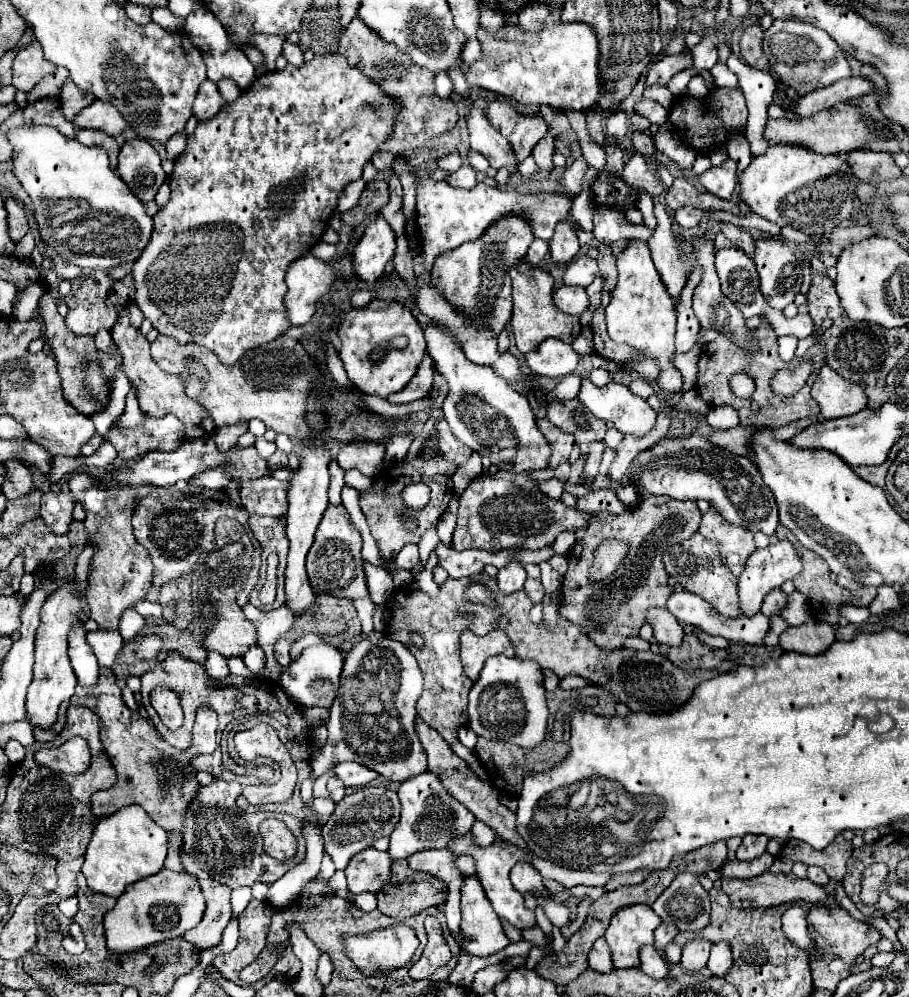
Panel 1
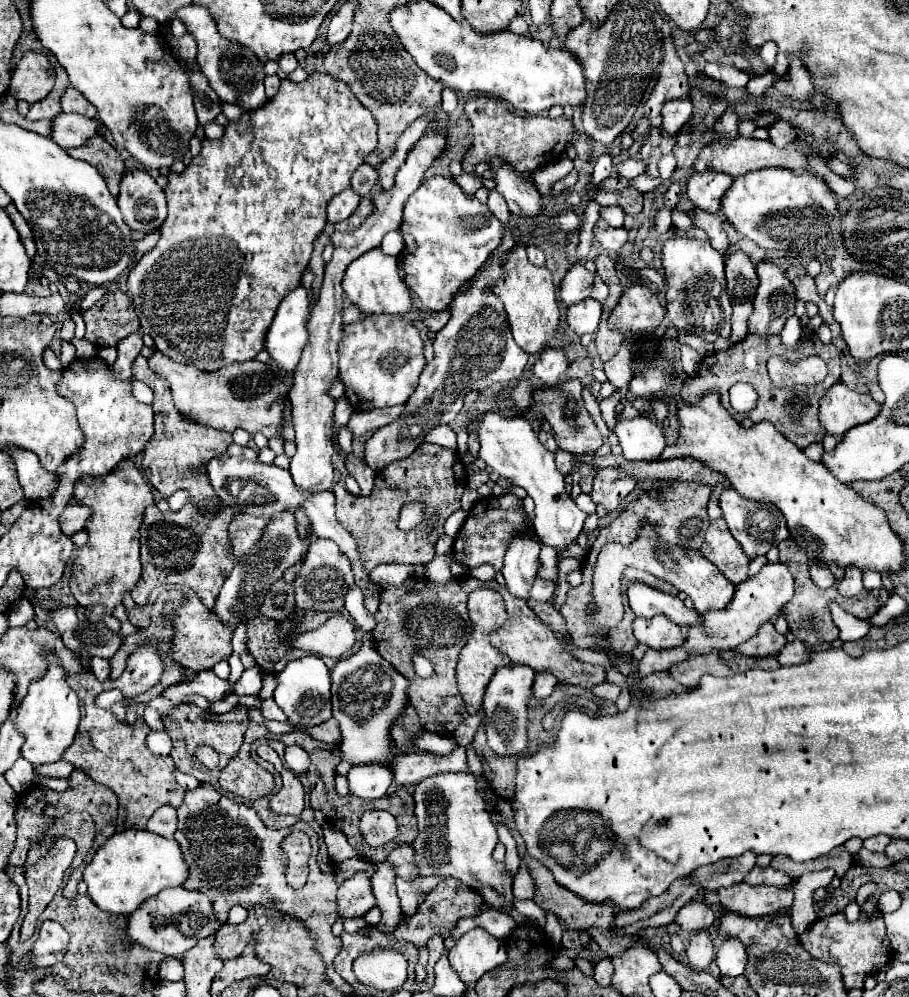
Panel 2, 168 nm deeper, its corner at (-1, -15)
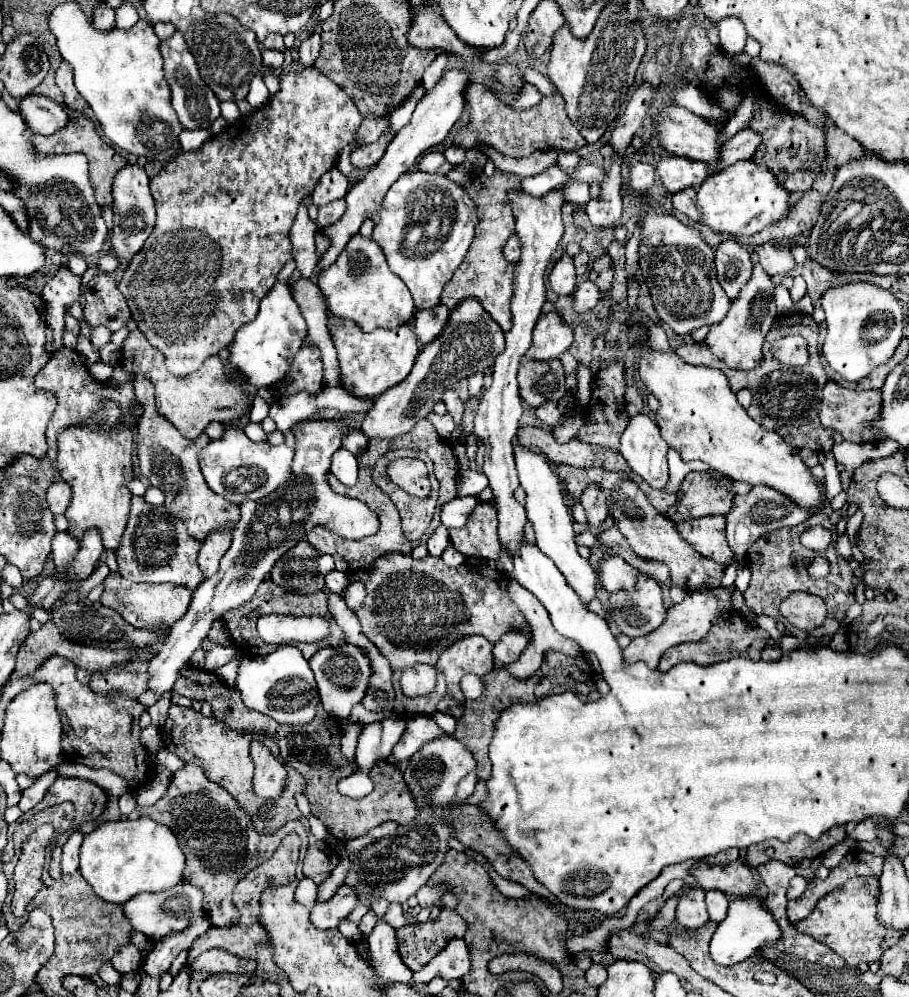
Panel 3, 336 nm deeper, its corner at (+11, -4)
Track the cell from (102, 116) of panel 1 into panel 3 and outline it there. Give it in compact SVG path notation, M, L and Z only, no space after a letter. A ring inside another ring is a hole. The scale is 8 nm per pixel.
M28 95L18 101L18 113L32 133L52 135L66 125L68 111L42 95Z

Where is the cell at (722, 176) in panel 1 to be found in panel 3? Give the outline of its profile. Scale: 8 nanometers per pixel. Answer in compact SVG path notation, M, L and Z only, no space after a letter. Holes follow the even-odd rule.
M662 155L656 171L666 187L666 191L676 193L684 187L698 187L706 179L706 163L690 161L688 157Z

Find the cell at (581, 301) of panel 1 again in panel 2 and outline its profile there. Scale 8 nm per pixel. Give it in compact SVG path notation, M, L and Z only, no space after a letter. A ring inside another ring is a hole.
M588 298L582 300L580 304L574 304L568 308L566 312L566 324L578 334L590 334L598 330L598 322L600 322L600 314L602 314L602 304L598 304L596 300Z

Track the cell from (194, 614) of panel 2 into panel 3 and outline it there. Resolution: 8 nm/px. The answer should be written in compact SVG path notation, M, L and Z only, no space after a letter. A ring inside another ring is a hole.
M110 573L104 579L104 593L100 597L100 603L118 611L126 621L130 621L130 625L134 625L138 629L140 627L152 629L158 619L164 619L168 625L178 621L178 617L182 617L182 613L186 613L186 609L188 609L190 593L192 591L186 587L176 587L176 585L166 585L166 583L162 583L162 585L132 583L132 581L124 581L118 573Z

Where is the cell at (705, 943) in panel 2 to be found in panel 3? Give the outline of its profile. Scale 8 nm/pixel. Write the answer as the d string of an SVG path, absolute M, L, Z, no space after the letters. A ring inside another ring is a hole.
M688 887L680 893L680 901L676 907L676 919L678 919L678 925L688 931L698 929L710 919L706 911L704 891L700 887Z

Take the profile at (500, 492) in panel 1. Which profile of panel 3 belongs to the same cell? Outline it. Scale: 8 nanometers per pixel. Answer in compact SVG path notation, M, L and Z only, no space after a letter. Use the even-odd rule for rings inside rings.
M478 503L464 527L450 529L450 541L466 557L496 561L501 553L497 526L497 510L492 503Z

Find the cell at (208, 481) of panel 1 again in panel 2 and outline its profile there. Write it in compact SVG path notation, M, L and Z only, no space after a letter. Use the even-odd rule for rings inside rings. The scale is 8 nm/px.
M178 490L176 494L172 494L168 498L168 504L170 504L170 510L180 510L186 502L190 500L190 494L186 490Z

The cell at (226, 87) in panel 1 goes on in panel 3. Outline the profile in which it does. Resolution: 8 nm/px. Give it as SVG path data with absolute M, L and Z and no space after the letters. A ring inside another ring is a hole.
M224 101L224 103L222 103L222 117L224 117L230 125L236 123L236 121L240 119L240 109L238 109L238 105L232 103L232 101Z

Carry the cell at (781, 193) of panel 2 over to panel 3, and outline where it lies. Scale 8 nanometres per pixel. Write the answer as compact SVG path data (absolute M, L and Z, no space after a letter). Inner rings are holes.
M738 161L736 165L730 165L730 169L708 177L700 187L696 187L696 195L696 207L702 213L702 223L716 233L732 235L734 239L744 239L762 231L770 223L780 221L790 209L790 193L766 167L752 161Z

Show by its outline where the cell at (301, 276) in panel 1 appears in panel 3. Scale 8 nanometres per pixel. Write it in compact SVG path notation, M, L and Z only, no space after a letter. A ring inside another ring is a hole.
M276 283L262 299L258 317L236 331L228 347L230 351L228 363L256 389L270 387L272 383L286 377L286 373L290 373L290 361L294 353L298 353L298 349L304 345L306 333L308 333L306 321L300 313L300 307L292 299L288 283Z

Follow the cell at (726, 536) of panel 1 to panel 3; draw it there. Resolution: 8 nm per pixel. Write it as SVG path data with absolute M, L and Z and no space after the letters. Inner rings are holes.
M708 515L676 523L680 535L704 557L724 565L732 561L732 549L726 543L726 517Z

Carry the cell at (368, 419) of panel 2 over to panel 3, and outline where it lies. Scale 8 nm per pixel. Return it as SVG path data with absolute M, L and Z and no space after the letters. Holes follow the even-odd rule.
M302 421L294 427L296 437L296 455L292 461L292 477L282 483L270 497L260 501L242 501L240 523L234 529L234 539L230 549L226 551L220 569L204 579L198 589L192 593L190 607L186 615L182 615L174 625L166 645L160 647L158 657L154 657L148 665L148 689L158 697L174 687L178 677L178 669L190 661L192 653L200 647L202 639L208 635L212 623L222 619L228 609L234 609L248 601L258 585L268 577L272 565L298 541L306 537L312 527L324 527L344 539L362 539L366 535L374 535L380 529L378 515L362 501L344 497L332 491L328 483L330 459L334 451L340 449L344 435L348 433L346 421Z

